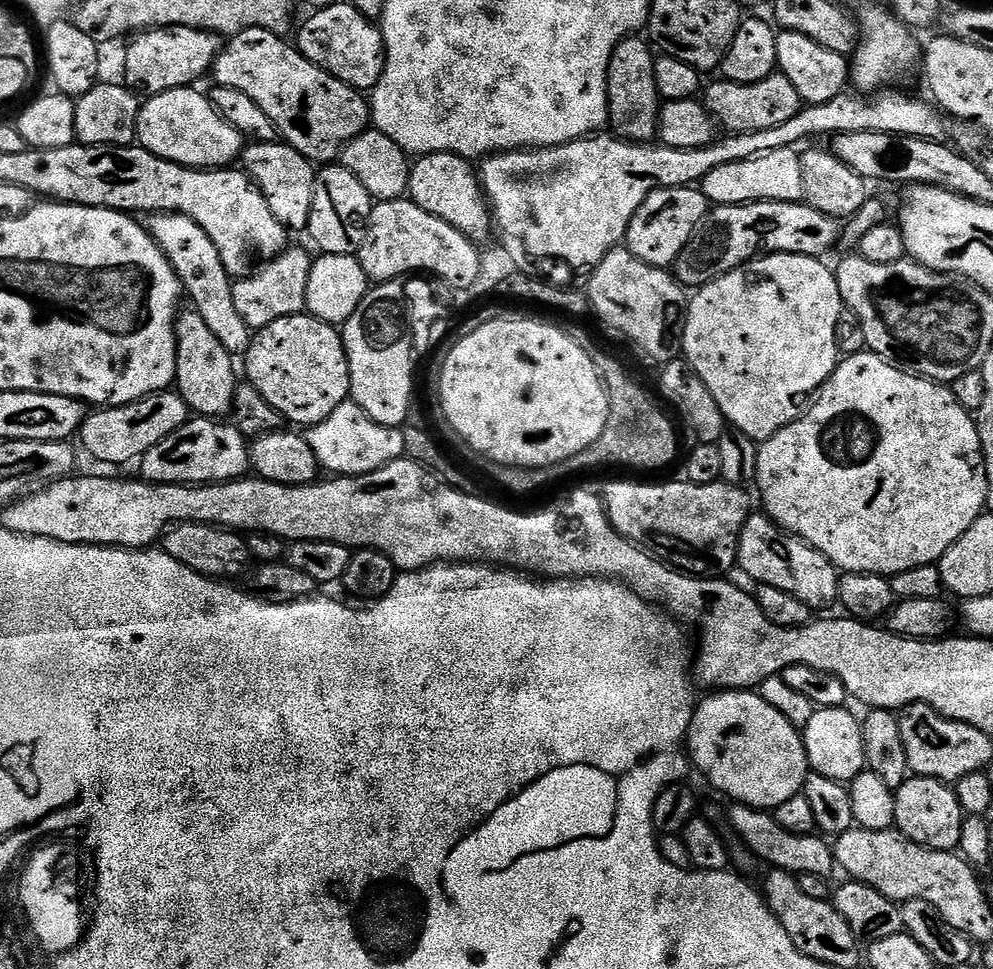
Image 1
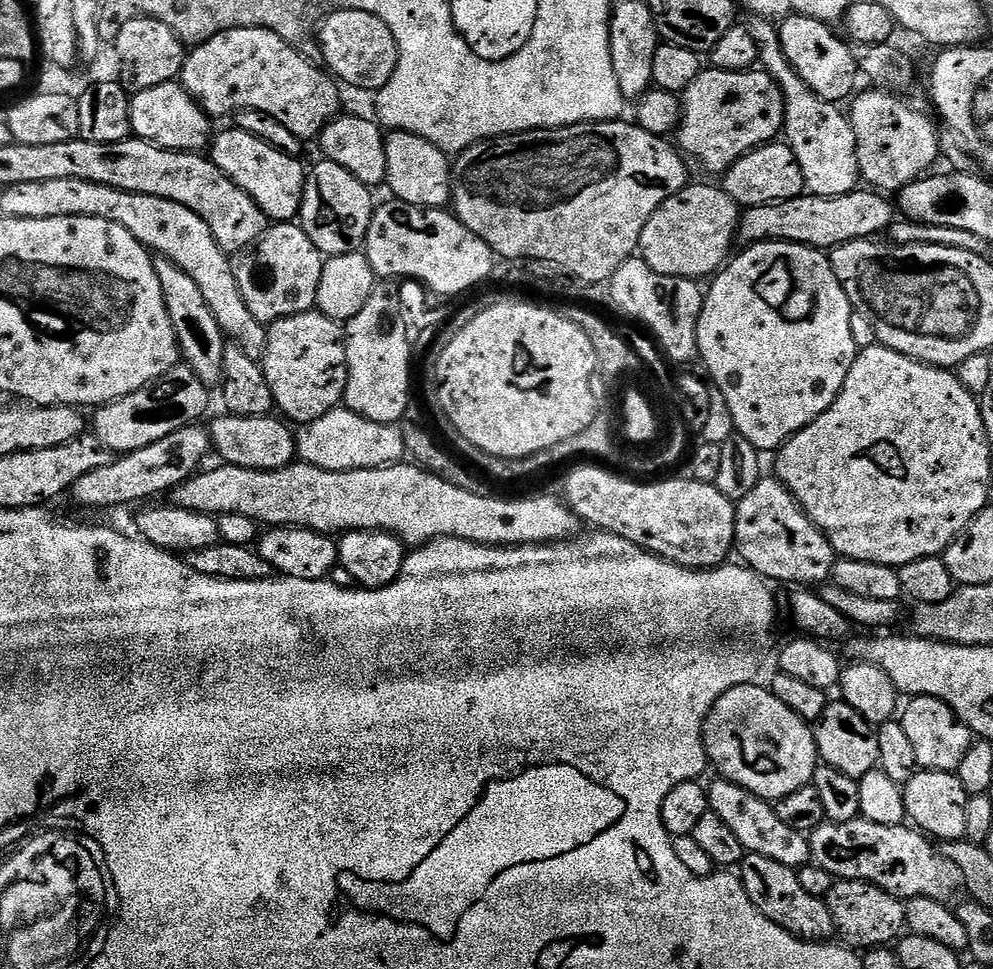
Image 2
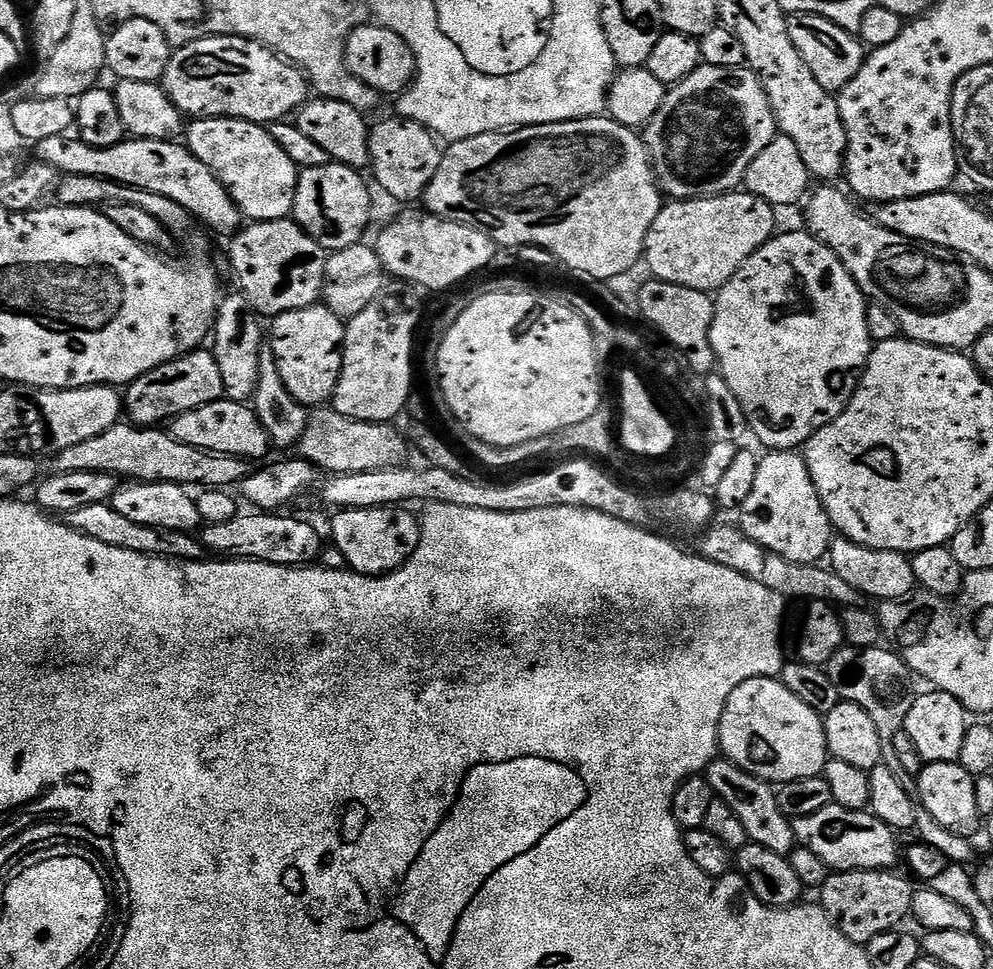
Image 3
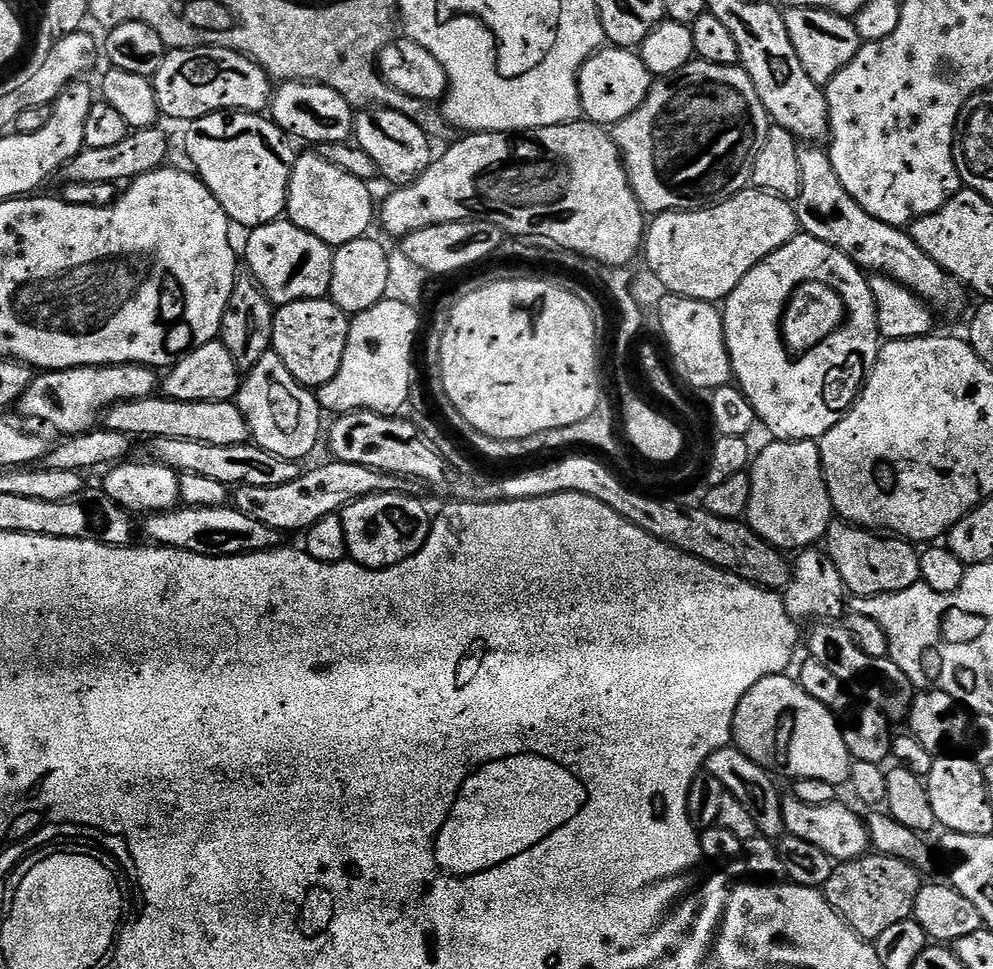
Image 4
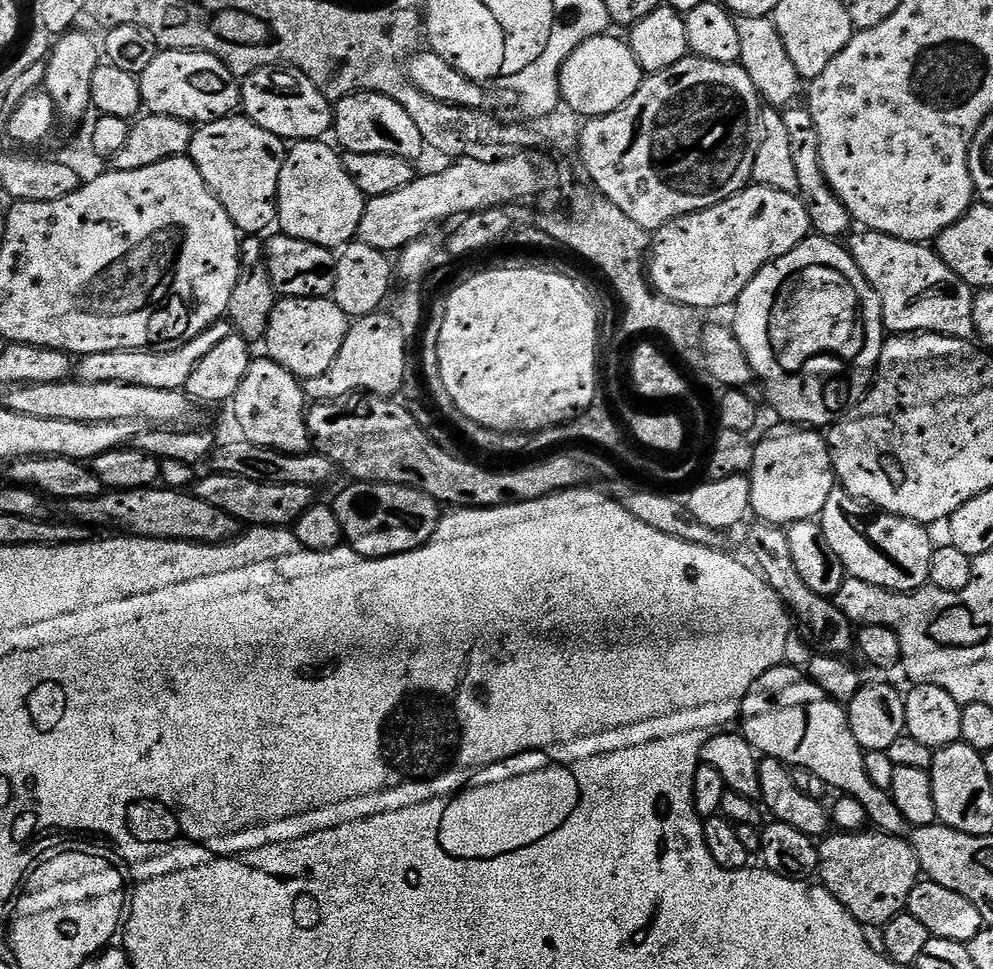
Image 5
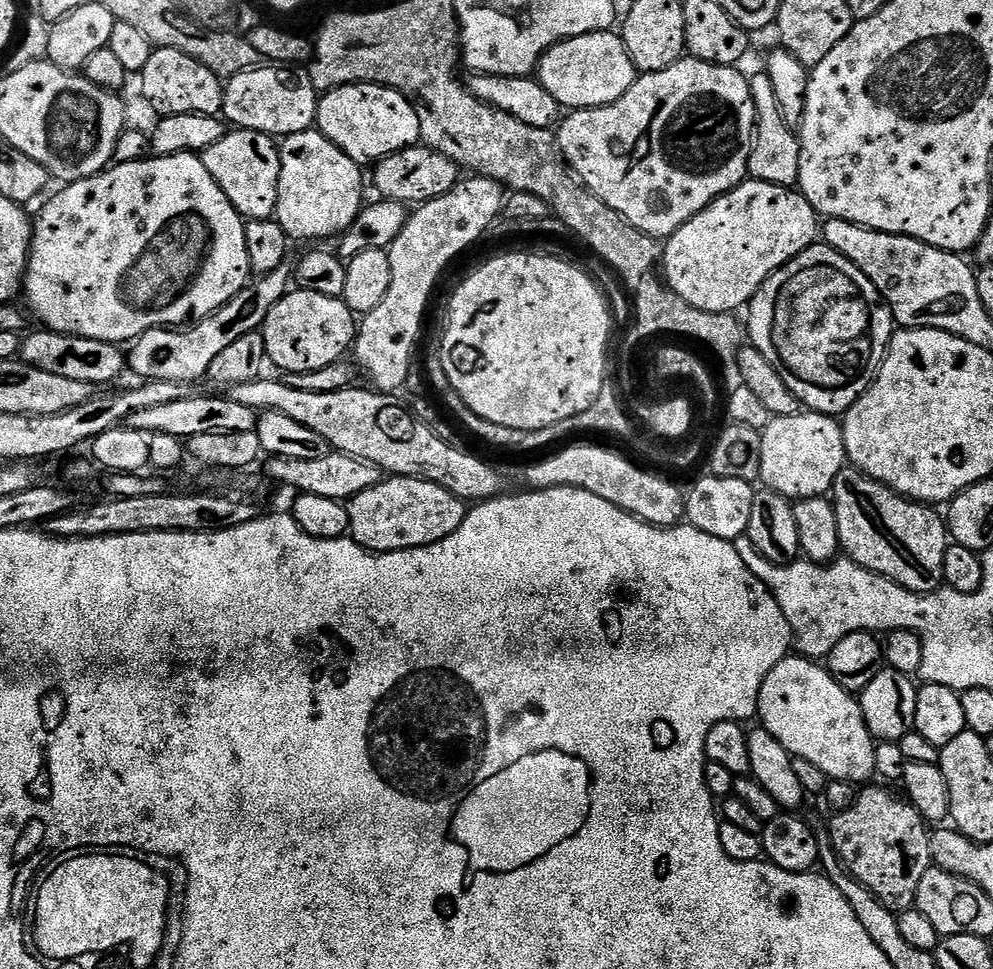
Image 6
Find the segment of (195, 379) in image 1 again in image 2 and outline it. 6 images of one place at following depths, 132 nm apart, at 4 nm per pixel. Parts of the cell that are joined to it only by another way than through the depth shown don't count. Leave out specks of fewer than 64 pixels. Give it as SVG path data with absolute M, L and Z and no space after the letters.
M152 256L154 274L158 274L158 286L162 286L162 298L166 302L166 310L170 314L170 326L174 326L176 345L180 348L183 363L203 384L219 385L224 379L224 346L226 337L210 306L206 306L206 298L202 298L202 290L191 281L184 270L178 270L174 262L165 256Z

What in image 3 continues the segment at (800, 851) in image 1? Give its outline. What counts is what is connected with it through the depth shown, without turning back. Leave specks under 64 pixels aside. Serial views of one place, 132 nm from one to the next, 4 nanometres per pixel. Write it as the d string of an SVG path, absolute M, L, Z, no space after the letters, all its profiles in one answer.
M717 758L708 765L706 778L710 782L715 799L726 802L726 806L730 806L734 814L738 814L742 826L746 826L746 834L751 843L774 854L791 856L792 849L797 847L796 835L792 829L792 821L782 814L782 810L778 810L778 798L773 785L746 774L741 768L723 758Z

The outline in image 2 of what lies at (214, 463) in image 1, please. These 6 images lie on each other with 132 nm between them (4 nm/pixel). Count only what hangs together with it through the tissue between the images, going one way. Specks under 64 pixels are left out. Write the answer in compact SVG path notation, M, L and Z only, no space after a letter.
M204 426L174 430L174 434L166 434L166 438L142 450L117 455L111 464L98 466L98 470L90 470L90 474L82 474L70 489L70 496L84 508L120 508L147 496L160 496L164 491L165 495L201 471L203 464L200 463L207 458L208 452L210 456L213 451L209 429L200 427Z

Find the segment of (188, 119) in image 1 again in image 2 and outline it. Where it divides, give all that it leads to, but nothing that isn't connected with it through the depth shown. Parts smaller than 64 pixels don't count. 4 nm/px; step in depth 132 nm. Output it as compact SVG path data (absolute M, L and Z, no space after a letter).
M179 83L150 86L150 90L135 93L131 101L130 122L135 139L145 140L148 144L155 144L157 148L165 148L171 152L200 154L209 147L214 135L213 121Z

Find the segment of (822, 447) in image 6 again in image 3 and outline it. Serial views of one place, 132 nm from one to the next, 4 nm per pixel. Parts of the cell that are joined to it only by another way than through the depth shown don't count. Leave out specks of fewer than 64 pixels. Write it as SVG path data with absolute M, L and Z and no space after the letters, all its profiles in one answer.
M769 451L760 461L754 490L738 509L738 527L758 546L794 564L820 564L832 547L834 529L799 451Z

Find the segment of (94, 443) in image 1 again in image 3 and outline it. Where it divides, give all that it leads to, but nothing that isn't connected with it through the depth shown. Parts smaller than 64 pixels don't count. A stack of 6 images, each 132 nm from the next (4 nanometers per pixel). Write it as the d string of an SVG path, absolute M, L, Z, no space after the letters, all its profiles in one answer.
M197 350L142 374L133 384L127 385L123 398L127 419L141 428L151 428L163 425L163 420L171 422L176 417L198 410L210 402L223 400L225 395L218 362L211 351Z

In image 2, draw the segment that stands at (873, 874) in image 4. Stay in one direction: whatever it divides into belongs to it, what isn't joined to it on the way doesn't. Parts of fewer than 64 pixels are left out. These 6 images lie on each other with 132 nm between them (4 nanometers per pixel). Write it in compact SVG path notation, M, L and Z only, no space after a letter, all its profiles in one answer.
M836 880L826 899L830 914L834 918L836 936L839 939L844 939L845 942L843 941L843 943L849 949L882 948L899 941L905 931L905 901L870 882L865 880Z

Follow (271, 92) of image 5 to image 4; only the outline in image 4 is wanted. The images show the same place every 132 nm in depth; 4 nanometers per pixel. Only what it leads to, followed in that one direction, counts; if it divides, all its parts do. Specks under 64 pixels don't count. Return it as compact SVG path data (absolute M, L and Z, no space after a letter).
M284 82L273 91L270 119L289 137L297 136L308 144L342 144L353 135L354 109L334 90L321 84Z

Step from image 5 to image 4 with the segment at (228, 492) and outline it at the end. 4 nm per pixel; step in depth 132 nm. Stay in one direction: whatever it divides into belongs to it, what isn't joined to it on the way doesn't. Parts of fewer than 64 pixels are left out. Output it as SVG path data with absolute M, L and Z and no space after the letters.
M335 458L329 461L329 464L320 464L309 472L308 469L301 471L300 476L294 478L294 482L286 482L286 486L236 488L234 506L242 514L254 518L254 522L262 522L262 526L270 526L275 532L300 534L332 513L343 513L346 505L367 496L383 492L397 492L403 496L417 495L417 481L411 478L370 470L366 466L354 466L354 462L342 462Z

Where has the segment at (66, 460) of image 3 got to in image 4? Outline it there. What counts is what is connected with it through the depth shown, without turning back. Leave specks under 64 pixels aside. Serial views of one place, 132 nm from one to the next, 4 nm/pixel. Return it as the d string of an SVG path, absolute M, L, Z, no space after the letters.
M182 438L173 440L157 439L152 448L151 459L175 472L202 474L217 482L236 488L246 486L286 486L286 482L294 482L302 471L301 465L295 460L287 460L276 454L268 453L256 443L239 444L238 446L210 446L202 442L190 442Z

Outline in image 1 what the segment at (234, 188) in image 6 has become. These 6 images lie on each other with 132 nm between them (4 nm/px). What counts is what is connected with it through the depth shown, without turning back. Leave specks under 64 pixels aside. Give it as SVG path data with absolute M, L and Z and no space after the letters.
M249 143L242 153L243 171L247 173L253 184L260 189L261 197L268 203L270 214L289 233L303 233L310 222L310 206L314 202L314 182L317 169L313 161L308 160L301 152L291 148L289 144Z

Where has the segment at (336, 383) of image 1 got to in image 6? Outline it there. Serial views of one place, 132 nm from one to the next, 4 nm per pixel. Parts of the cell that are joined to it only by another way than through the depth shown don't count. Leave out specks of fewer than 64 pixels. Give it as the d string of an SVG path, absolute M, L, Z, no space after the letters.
M292 290L277 302L274 310L270 310L270 314L266 314L266 322L262 331L264 333L264 345L268 351L267 359L271 363L273 360L280 367L281 373L313 372L314 370L322 370L331 364L339 364L345 359L344 355L347 352L349 355L358 331L358 320L339 296Z

